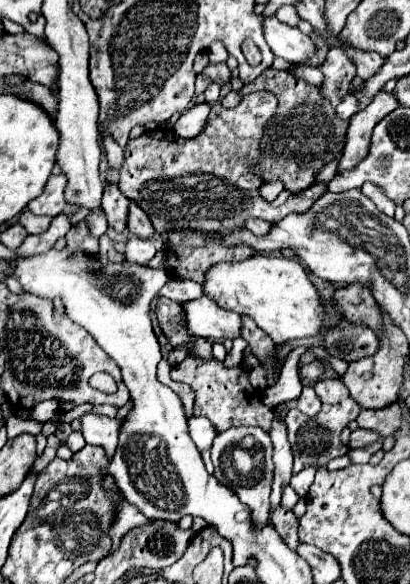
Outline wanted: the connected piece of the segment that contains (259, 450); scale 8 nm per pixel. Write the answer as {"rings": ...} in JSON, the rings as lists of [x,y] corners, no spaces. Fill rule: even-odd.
{"rings":[[[231,427],[223,433],[219,433],[211,447],[211,459],[215,465],[215,477],[219,483],[231,487],[241,503],[245,503],[251,509],[251,519],[255,531],[259,527],[265,527],[269,523],[269,493],[271,493],[271,481],[273,481],[273,461],[271,461],[271,439],[261,427]],[[245,437],[253,437],[255,443],[251,449],[241,449],[241,443]]]}

